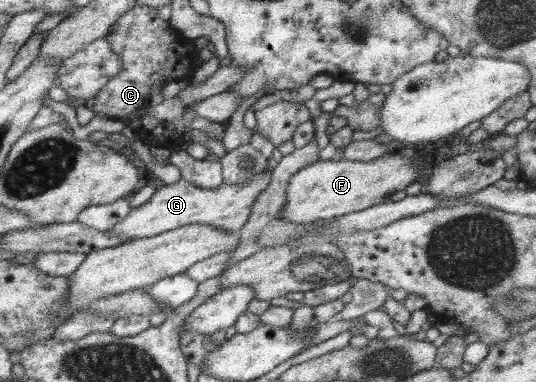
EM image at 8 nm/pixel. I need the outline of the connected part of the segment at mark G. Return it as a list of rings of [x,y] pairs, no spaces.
[[[272,165],[268,170],[251,176],[247,181],[235,185],[223,182],[215,189],[200,188],[182,178],[170,185],[157,183],[154,196],[146,204],[142,204],[138,208],[131,208],[126,218],[116,223],[108,231],[108,234],[112,234],[114,238],[120,238],[120,240],[134,240],[157,236],[187,225],[214,226],[222,232],[236,234],[250,219],[257,196],[262,194],[270,184],[271,171]]]

